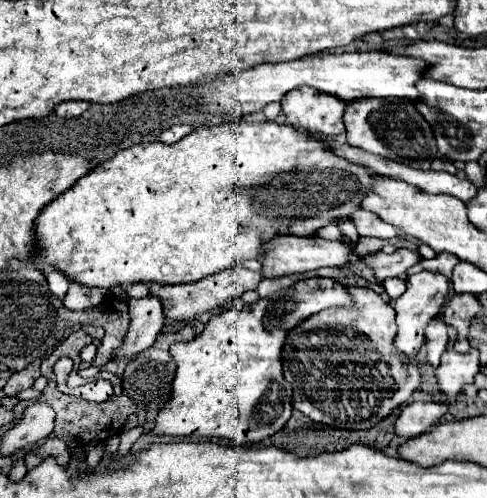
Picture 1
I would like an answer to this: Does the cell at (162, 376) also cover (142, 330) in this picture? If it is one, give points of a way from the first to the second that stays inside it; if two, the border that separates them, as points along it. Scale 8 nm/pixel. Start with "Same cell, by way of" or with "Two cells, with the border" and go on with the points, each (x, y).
Two cells, with the border (127, 363), (137, 356), (139, 352), (150, 348), (155, 343), (157, 336), (162, 332)

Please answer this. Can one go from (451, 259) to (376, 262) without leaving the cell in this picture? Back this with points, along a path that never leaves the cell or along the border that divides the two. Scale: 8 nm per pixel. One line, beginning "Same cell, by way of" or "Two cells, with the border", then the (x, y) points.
Two cells, with the border (406, 272), (409, 268), (412, 268), (415, 264), (417, 264), (417, 262), (420, 262), (423, 259)

